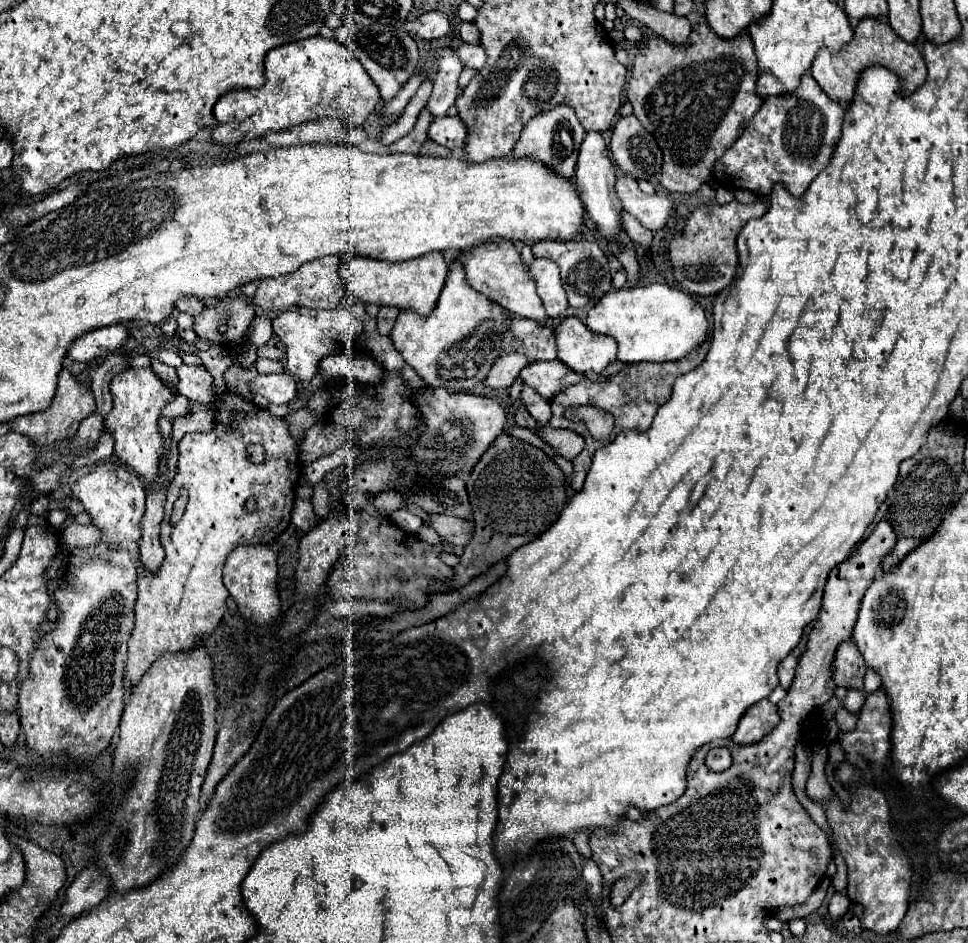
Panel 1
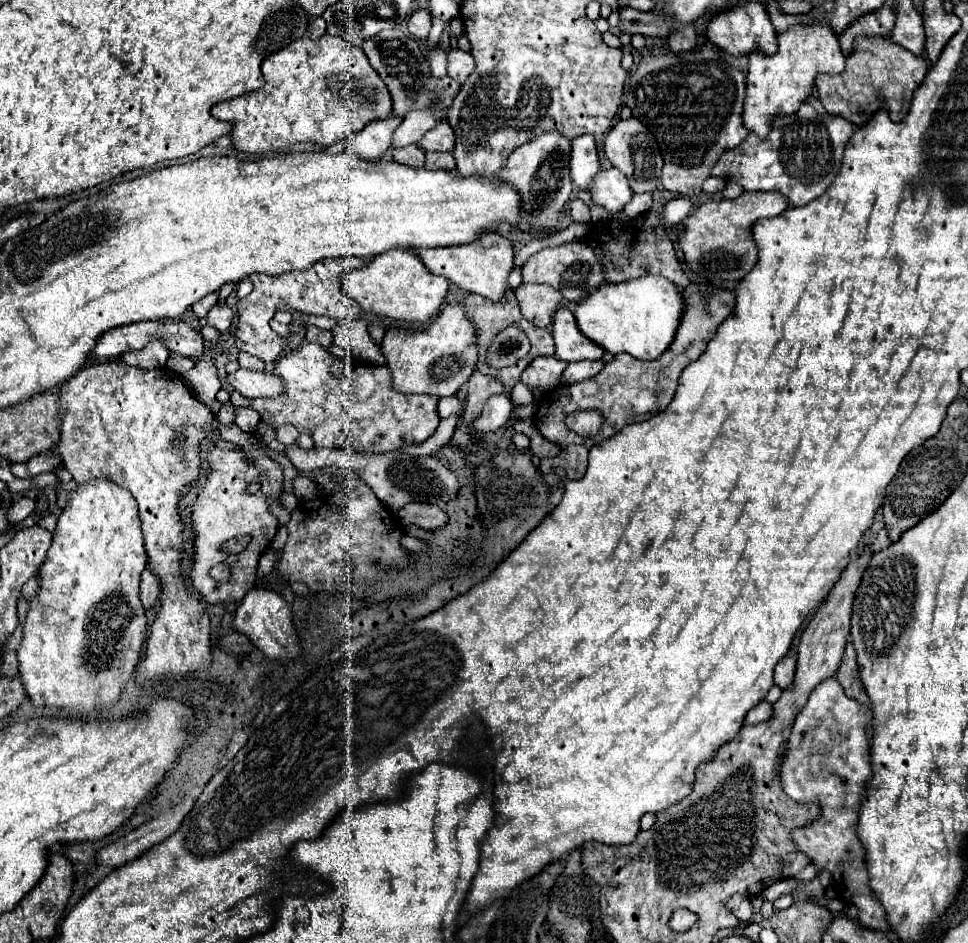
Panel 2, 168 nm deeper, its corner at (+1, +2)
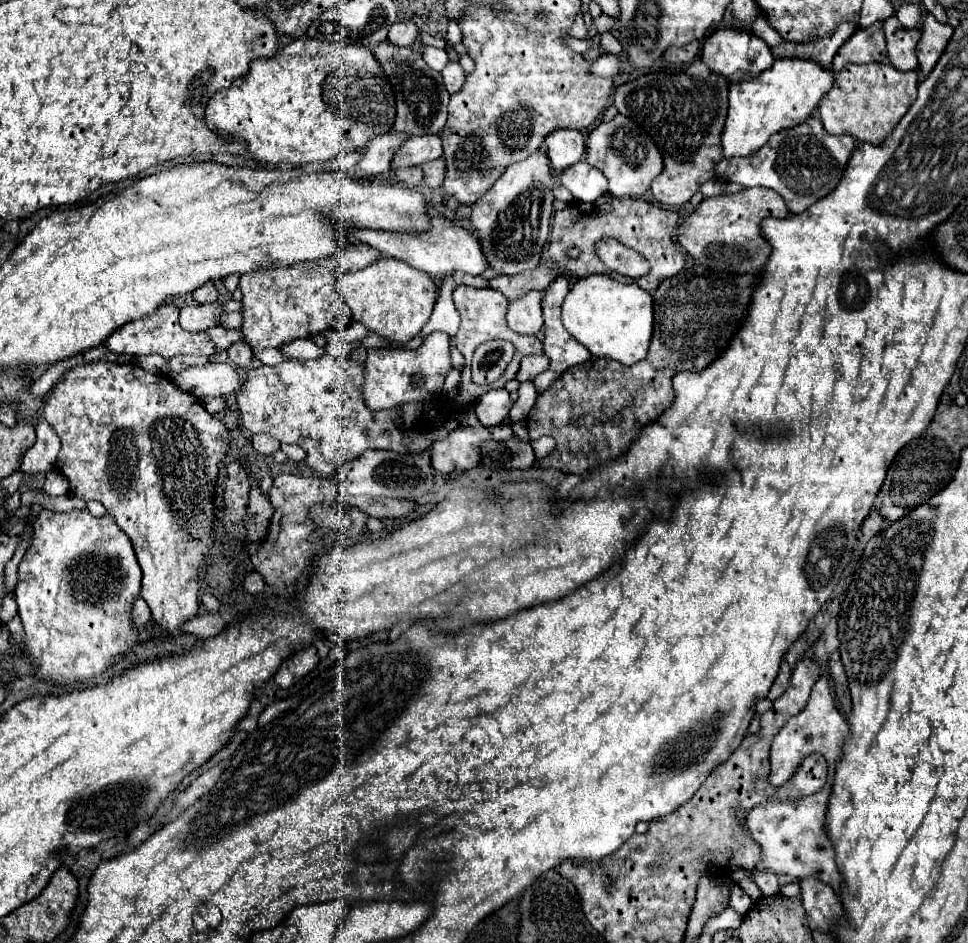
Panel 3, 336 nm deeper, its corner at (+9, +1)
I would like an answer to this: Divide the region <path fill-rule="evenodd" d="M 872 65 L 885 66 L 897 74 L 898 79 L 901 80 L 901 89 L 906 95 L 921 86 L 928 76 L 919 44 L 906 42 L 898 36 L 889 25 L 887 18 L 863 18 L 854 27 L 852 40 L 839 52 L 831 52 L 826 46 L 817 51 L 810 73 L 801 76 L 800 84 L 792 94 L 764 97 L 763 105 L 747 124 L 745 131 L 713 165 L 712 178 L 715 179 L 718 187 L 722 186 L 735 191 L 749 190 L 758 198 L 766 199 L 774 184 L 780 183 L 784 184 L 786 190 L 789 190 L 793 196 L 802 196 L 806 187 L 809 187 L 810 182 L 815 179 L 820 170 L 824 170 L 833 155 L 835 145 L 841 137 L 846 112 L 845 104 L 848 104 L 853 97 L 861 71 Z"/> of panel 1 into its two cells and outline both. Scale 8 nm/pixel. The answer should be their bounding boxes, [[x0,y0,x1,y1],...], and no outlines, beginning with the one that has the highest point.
[[810,17,928,104],[712,73,845,199]]

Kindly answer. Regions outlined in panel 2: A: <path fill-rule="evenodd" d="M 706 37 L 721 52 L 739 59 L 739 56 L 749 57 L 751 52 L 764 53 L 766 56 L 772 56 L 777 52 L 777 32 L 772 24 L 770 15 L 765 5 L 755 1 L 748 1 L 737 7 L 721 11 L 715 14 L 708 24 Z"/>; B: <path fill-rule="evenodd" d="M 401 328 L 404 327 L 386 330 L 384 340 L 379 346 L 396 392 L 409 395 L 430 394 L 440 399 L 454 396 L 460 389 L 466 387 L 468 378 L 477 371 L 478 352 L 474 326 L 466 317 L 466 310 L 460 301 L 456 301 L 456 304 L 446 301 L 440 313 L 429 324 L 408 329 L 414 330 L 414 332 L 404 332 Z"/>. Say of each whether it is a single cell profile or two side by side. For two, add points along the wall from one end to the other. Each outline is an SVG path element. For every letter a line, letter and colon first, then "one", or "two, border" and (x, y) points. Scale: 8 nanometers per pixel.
A: one
B: one

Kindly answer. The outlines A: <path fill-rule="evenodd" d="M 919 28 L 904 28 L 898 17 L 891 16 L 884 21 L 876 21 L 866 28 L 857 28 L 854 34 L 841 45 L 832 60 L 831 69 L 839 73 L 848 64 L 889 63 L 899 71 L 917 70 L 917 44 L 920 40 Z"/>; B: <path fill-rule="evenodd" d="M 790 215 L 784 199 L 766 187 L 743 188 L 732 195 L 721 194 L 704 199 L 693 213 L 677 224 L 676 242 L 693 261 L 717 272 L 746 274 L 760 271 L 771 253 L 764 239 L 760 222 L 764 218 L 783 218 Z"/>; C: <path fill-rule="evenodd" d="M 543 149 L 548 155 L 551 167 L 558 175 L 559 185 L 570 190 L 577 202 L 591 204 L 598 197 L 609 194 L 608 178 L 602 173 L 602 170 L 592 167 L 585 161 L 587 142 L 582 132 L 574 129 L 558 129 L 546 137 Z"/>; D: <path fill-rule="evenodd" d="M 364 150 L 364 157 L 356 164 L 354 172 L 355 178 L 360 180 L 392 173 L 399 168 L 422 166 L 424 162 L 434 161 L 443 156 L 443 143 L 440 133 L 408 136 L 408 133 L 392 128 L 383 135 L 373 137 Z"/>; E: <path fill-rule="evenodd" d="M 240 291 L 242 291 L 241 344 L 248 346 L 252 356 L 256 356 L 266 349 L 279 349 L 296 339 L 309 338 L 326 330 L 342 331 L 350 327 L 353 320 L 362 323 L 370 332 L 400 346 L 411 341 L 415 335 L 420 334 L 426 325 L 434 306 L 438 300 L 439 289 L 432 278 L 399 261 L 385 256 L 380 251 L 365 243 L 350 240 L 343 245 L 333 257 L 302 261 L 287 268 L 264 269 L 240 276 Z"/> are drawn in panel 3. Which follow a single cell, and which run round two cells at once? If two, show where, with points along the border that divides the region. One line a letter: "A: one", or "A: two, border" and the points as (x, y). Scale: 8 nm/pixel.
A: two, border (883, 21), (882, 27), (888, 62)
B: one
C: two, border (584, 160), (579, 160), (571, 167), (556, 173)
D: two, border (409, 136), (393, 154), (390, 164), (392, 170)
E: two, border (384, 256), (359, 270), (344, 272), (333, 285), (334, 289), (345, 301), (353, 319)

